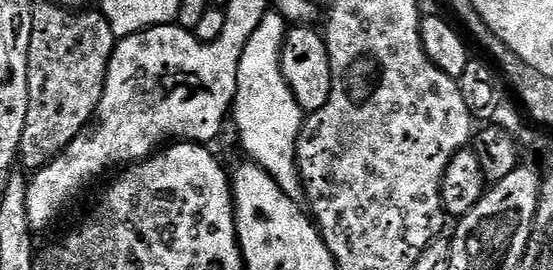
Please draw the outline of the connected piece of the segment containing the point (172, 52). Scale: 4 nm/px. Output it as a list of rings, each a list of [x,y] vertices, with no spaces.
[[[172,26],[148,27],[133,35],[125,35],[117,42],[108,62],[104,92],[91,123],[78,133],[78,137],[74,137],[74,141],[70,141],[68,148],[60,152],[54,162],[47,163],[31,176],[26,193],[26,213],[33,232],[46,230],[63,213],[64,206],[103,171],[138,163],[173,141],[208,145],[219,133],[224,106],[230,103],[229,96],[227,99],[220,92],[224,87],[220,80],[220,51],[216,47],[200,47],[199,41],[191,39],[188,36],[191,34],[183,26]]]

